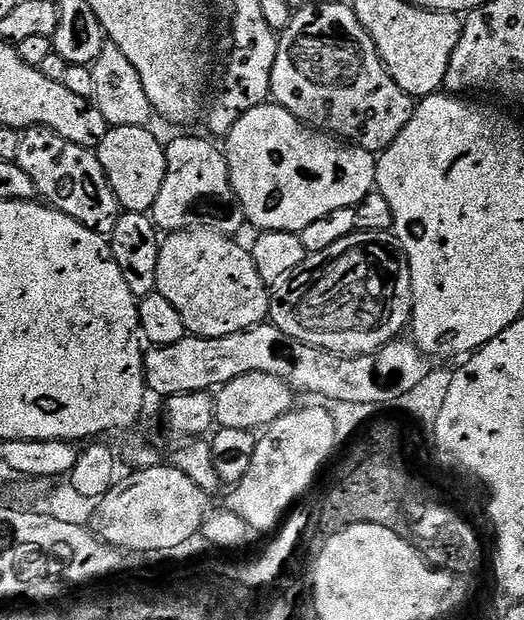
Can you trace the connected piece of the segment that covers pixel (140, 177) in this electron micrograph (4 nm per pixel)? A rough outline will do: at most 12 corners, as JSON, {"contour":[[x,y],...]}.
{"contour":[[114,126],[95,147],[121,211],[148,214],[166,146],[146,126]]}

